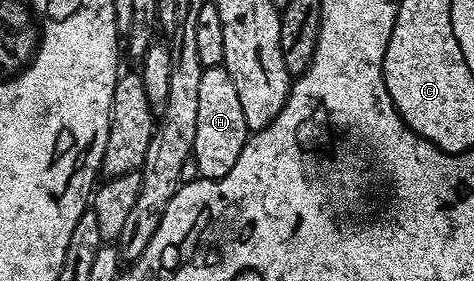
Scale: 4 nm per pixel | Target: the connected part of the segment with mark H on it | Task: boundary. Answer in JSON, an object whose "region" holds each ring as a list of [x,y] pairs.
{"region":[[[207,66],[200,76],[200,100],[196,119],[196,144],[192,160],[199,175],[204,178],[223,178],[232,172],[232,164],[244,148],[248,137],[244,111],[240,108],[240,95],[228,76],[226,67]]]}

